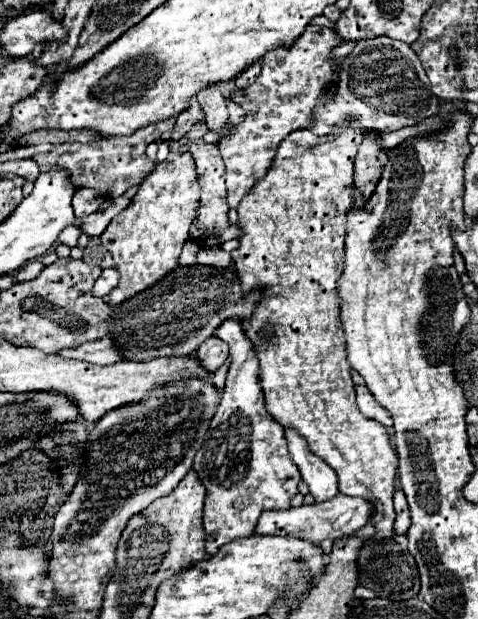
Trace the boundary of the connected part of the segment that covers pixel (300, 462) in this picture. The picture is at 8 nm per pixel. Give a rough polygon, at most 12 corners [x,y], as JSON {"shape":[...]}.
{"shape":[[285,428],[289,456],[315,502],[339,492],[337,474],[309,450],[307,440]]}

